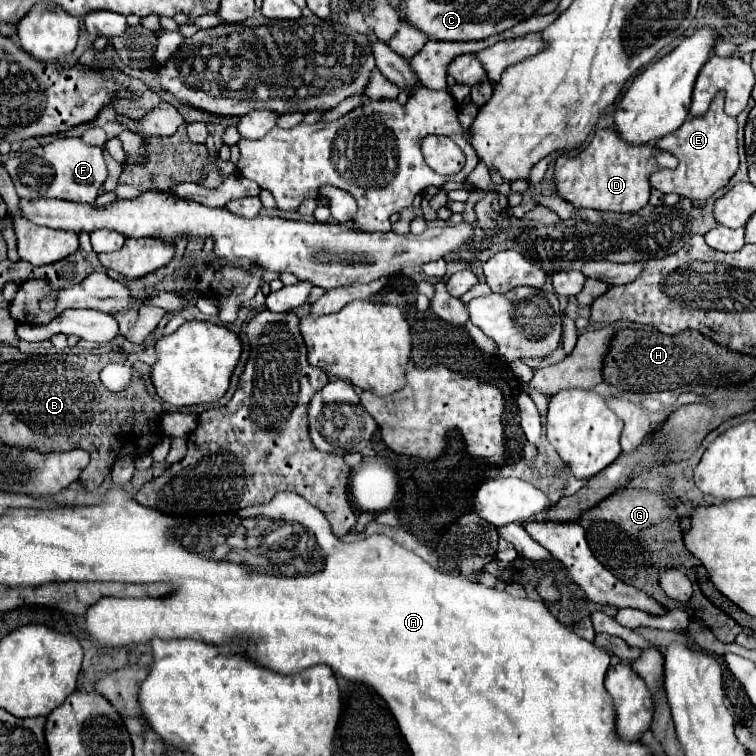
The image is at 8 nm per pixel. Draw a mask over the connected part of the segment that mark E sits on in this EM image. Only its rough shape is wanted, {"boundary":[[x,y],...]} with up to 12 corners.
{"boundary":[[706,115],[656,141],[678,159],[650,185],[708,199],[738,171],[736,119]]}

